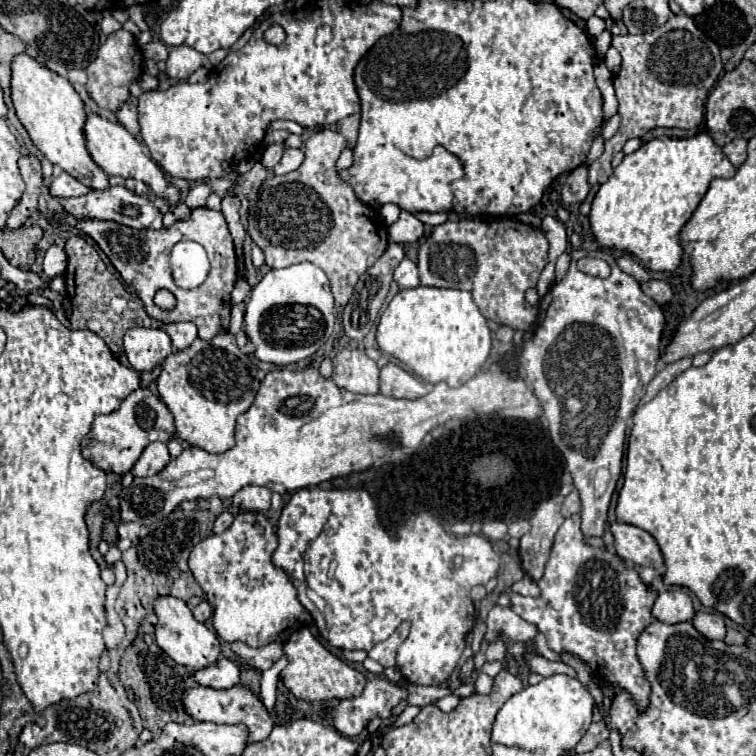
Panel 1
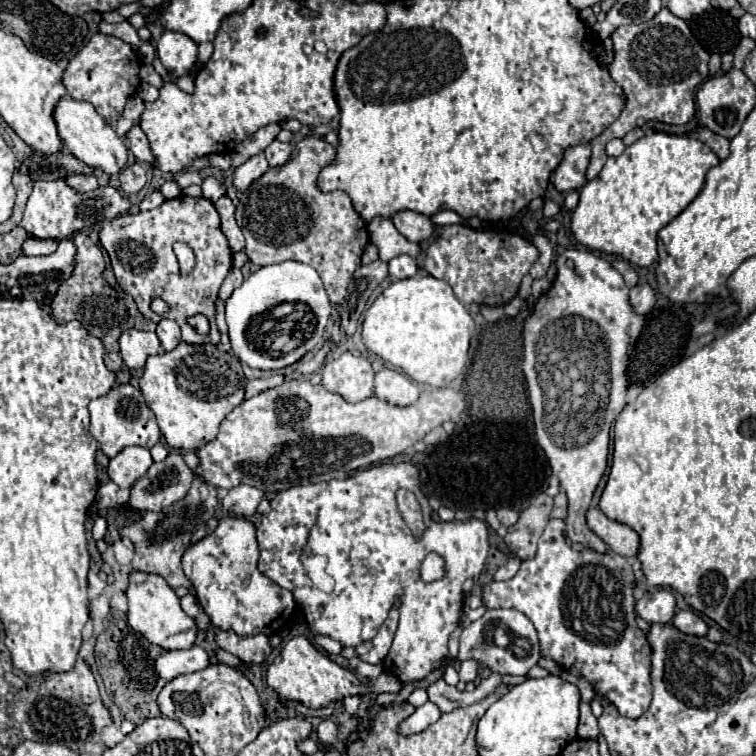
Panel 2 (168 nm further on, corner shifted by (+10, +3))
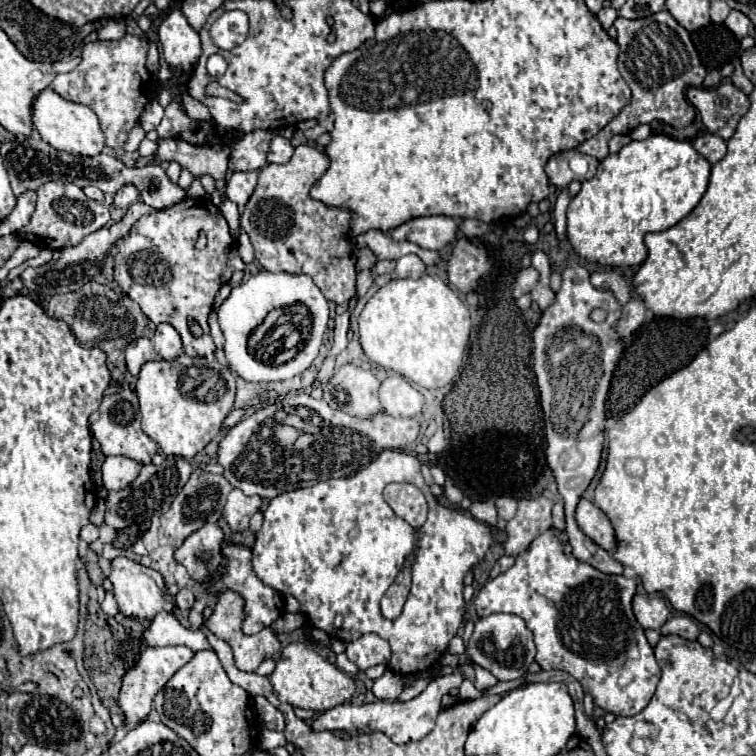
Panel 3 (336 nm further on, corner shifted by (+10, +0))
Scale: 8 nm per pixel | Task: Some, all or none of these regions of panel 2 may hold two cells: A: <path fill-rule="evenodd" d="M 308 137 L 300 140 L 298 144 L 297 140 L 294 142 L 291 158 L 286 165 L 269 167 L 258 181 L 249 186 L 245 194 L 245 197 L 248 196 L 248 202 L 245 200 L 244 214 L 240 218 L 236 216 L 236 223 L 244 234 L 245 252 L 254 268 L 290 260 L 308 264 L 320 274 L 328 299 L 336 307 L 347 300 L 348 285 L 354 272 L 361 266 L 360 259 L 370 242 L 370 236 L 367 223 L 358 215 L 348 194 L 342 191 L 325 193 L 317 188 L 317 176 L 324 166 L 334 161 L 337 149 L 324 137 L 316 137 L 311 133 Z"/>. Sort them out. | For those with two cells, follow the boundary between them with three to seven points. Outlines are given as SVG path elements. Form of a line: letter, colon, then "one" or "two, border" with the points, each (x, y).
A: one

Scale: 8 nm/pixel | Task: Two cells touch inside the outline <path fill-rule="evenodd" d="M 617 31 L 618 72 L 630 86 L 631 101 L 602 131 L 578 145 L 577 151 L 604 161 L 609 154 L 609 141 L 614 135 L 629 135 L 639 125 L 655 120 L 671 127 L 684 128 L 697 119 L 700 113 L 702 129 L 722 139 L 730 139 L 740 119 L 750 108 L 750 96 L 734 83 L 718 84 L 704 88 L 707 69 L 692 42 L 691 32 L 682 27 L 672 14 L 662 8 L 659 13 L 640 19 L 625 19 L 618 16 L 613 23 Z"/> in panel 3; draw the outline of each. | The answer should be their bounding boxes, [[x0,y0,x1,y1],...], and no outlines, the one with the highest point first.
[[577,8,707,161],[686,82,750,140]]

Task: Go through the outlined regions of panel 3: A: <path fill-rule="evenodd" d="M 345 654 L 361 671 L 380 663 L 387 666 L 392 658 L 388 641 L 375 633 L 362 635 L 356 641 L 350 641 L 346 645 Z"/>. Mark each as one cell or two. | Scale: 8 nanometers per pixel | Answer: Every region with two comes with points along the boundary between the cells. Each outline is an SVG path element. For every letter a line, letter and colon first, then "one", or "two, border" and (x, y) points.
A: one

